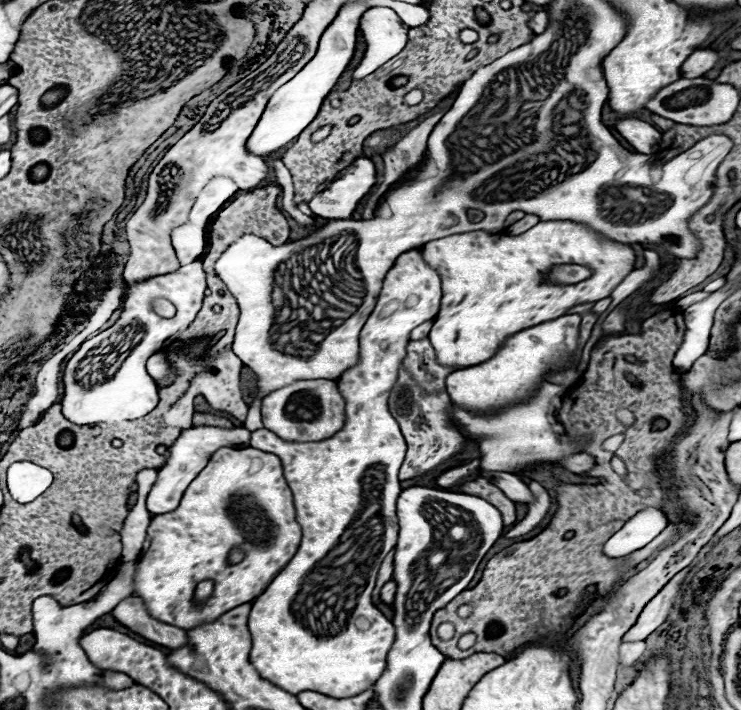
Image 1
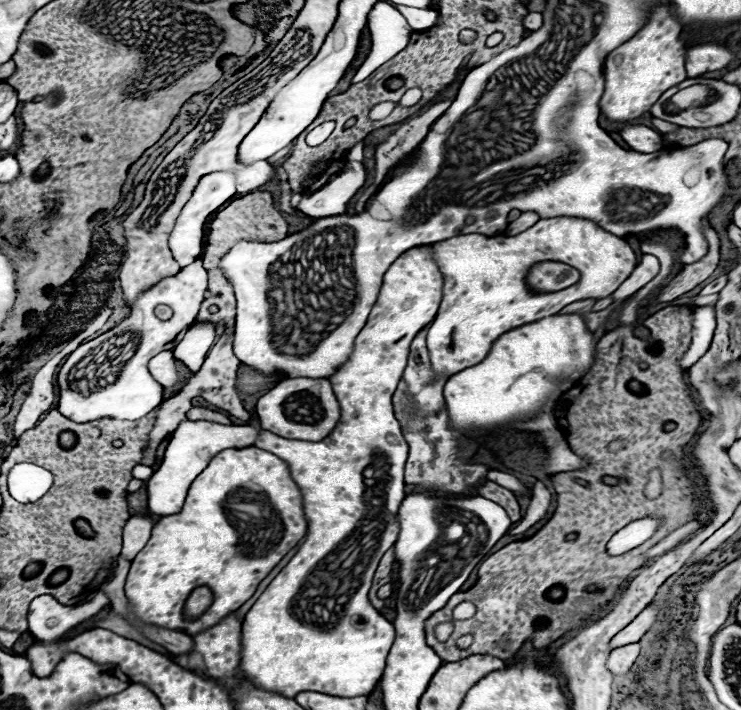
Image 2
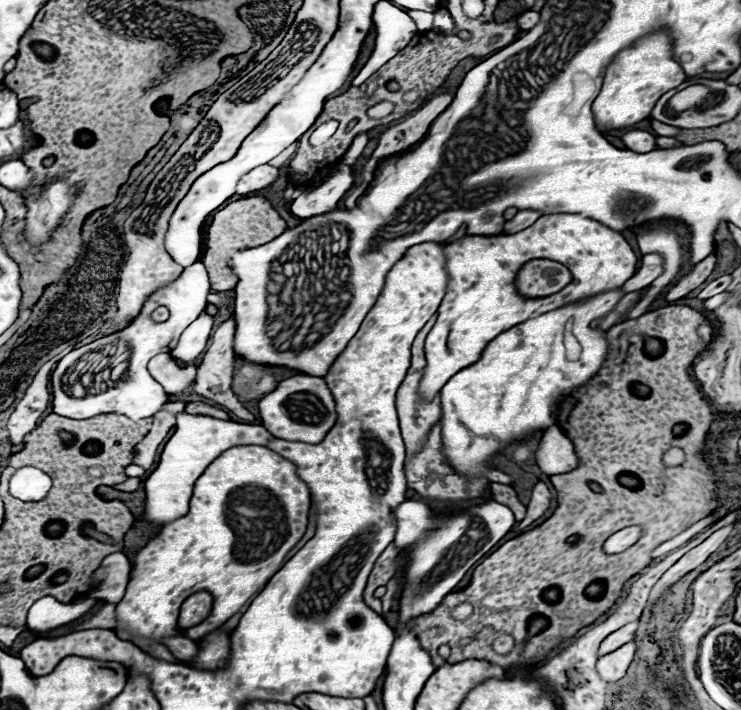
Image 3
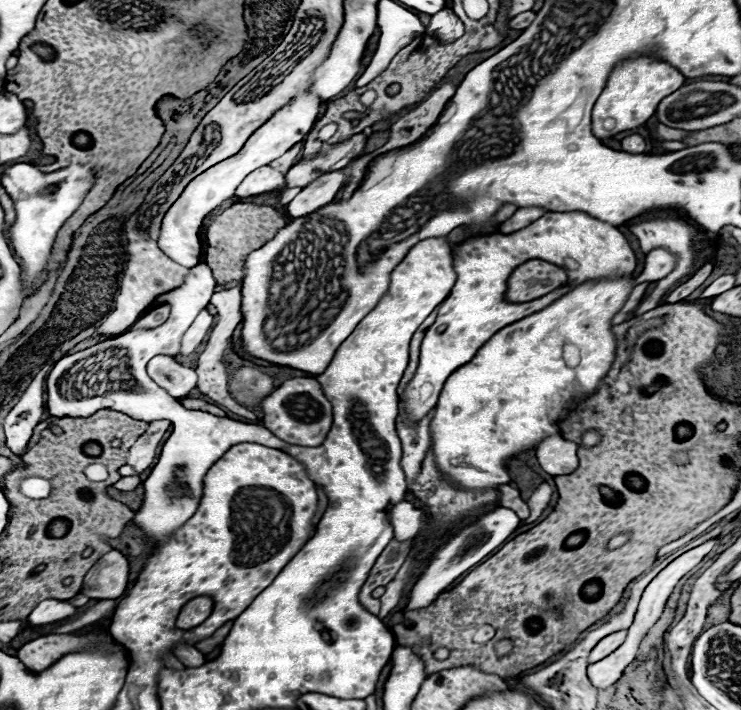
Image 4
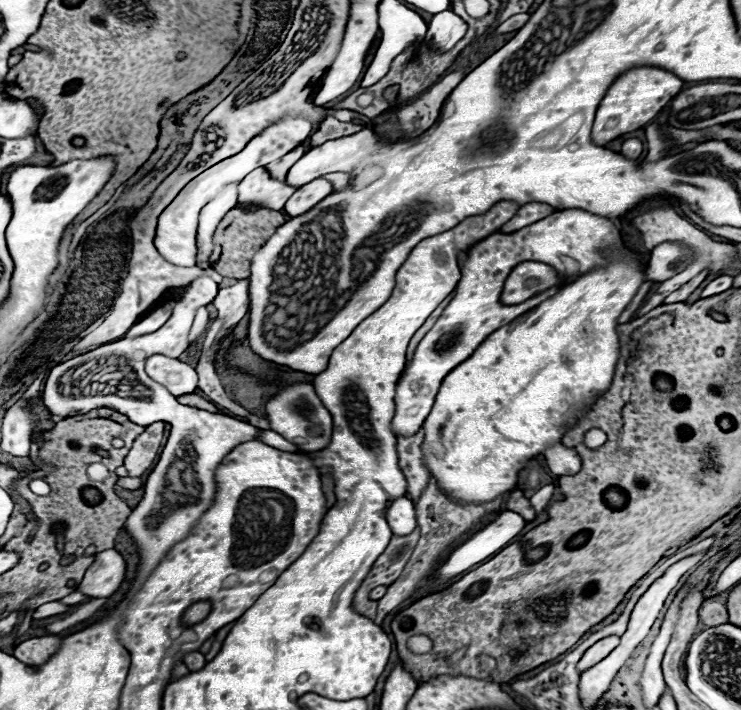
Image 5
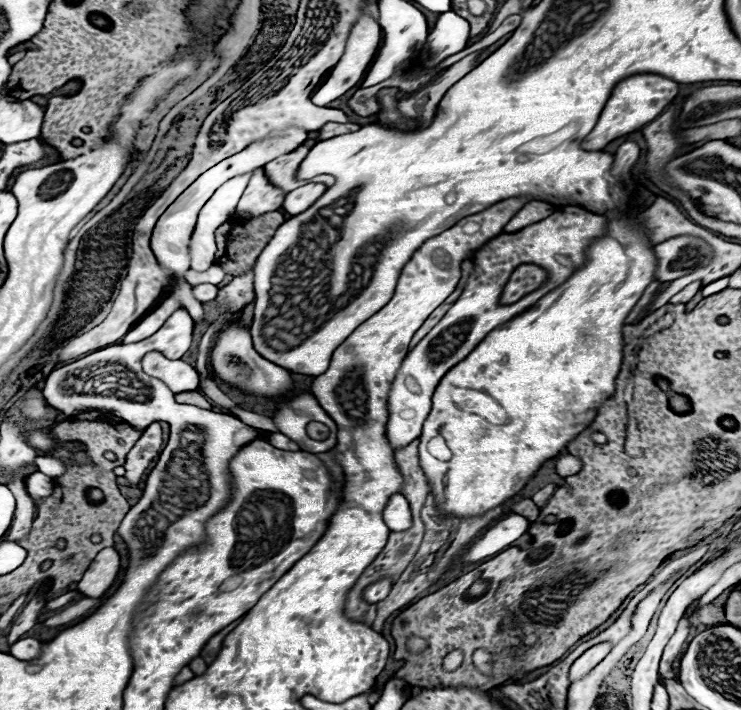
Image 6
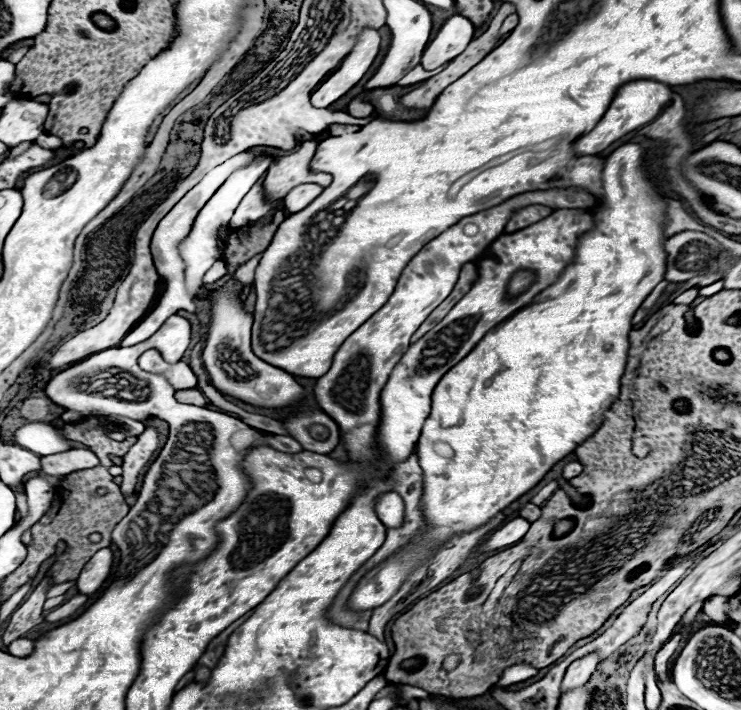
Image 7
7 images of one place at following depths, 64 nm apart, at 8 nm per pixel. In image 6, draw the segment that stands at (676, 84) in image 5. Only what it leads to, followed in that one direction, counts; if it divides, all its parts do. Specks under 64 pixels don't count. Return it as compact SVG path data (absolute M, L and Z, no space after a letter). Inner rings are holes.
M632 74L624 80L620 80L620 84L614 86L604 110L600 112L600 118L598 118L594 130L582 142L582 148L602 150L612 140L616 140L624 134L630 134L634 130L640 130L642 126L652 122L676 98L676 94L678 94L678 82L664 78L660 74Z

